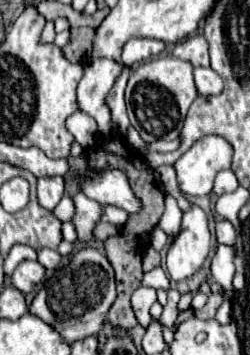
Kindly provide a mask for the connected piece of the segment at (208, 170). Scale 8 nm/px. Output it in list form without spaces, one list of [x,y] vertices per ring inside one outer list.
[[[202,137],[174,163],[180,191],[190,197],[208,195],[212,191],[216,173],[230,169],[230,163],[232,145],[224,137]]]

